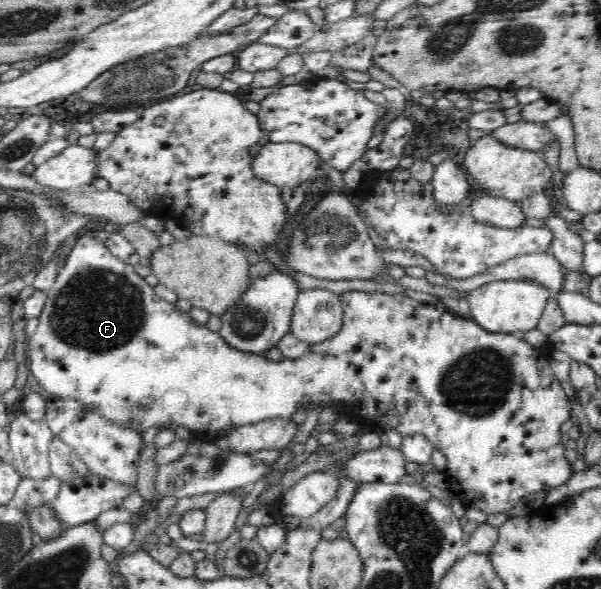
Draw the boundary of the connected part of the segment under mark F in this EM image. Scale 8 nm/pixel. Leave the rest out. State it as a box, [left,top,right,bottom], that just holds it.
[27,236,572,515]

